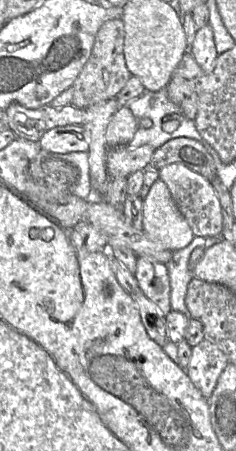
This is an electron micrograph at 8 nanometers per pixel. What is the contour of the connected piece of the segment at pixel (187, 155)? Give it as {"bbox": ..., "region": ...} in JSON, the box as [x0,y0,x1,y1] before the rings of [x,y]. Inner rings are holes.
{"bbox":[149,137,217,181],"region":[[[176,137],[164,143],[154,151],[149,167],[159,170],[172,163],[181,163],[209,181],[217,177],[213,157],[199,141],[192,138]]]}

